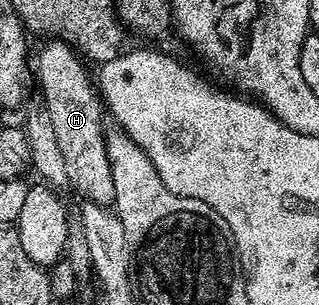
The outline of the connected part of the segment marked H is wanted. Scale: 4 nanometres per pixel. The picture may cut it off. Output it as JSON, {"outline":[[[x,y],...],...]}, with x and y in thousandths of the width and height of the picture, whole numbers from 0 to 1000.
{"outline":[[[150,128],[135,138],[125,177],[107,187],[107,239],[119,256],[119,305],[132,321],[138,354],[157,364],[157,390],[169,403],[169,443],[182,452],[182,485],[194,492],[194,521],[207,531],[207,574],[216,610],[254,633],[254,649],[288,659],[301,672],[348,675],[364,656],[357,639],[357,574],[345,574],[345,521],[332,521],[332,469],[326,430],[332,400],[332,357],[320,341],[295,266],[276,256],[263,230],[266,203],[245,184],[241,164],[229,161],[210,134]]]}

